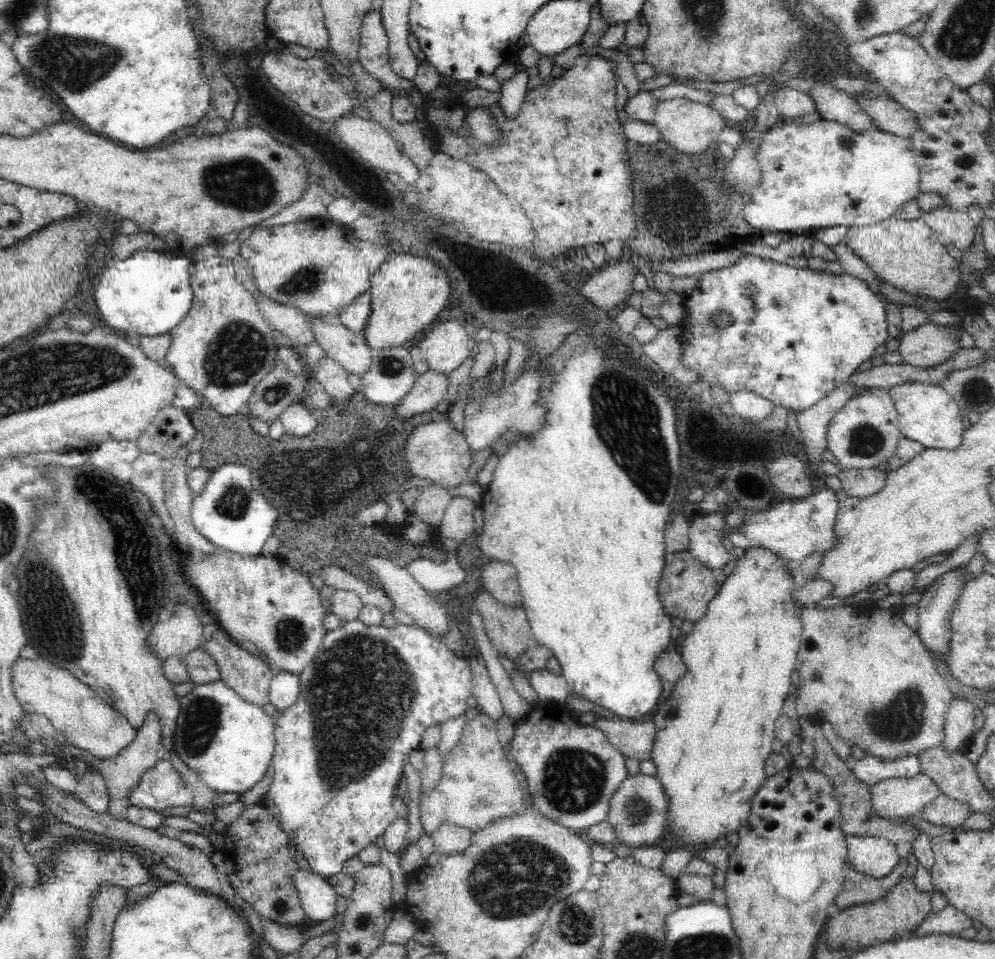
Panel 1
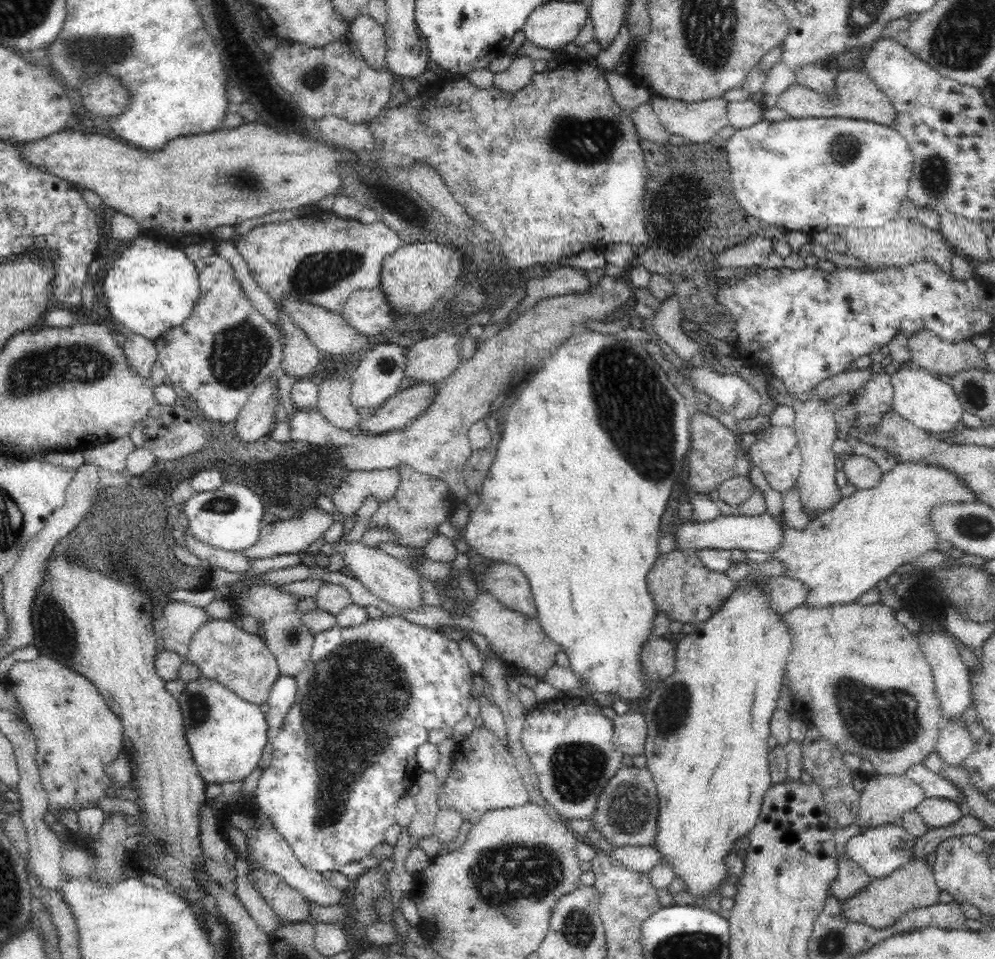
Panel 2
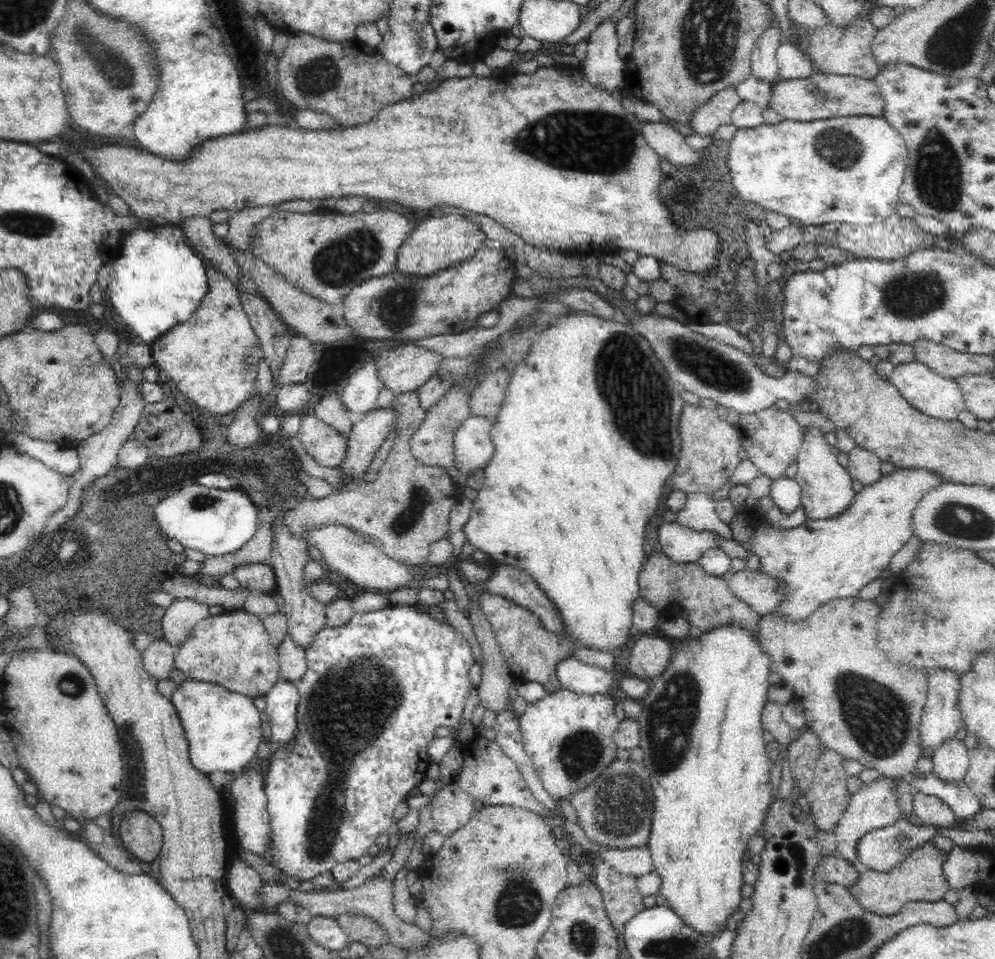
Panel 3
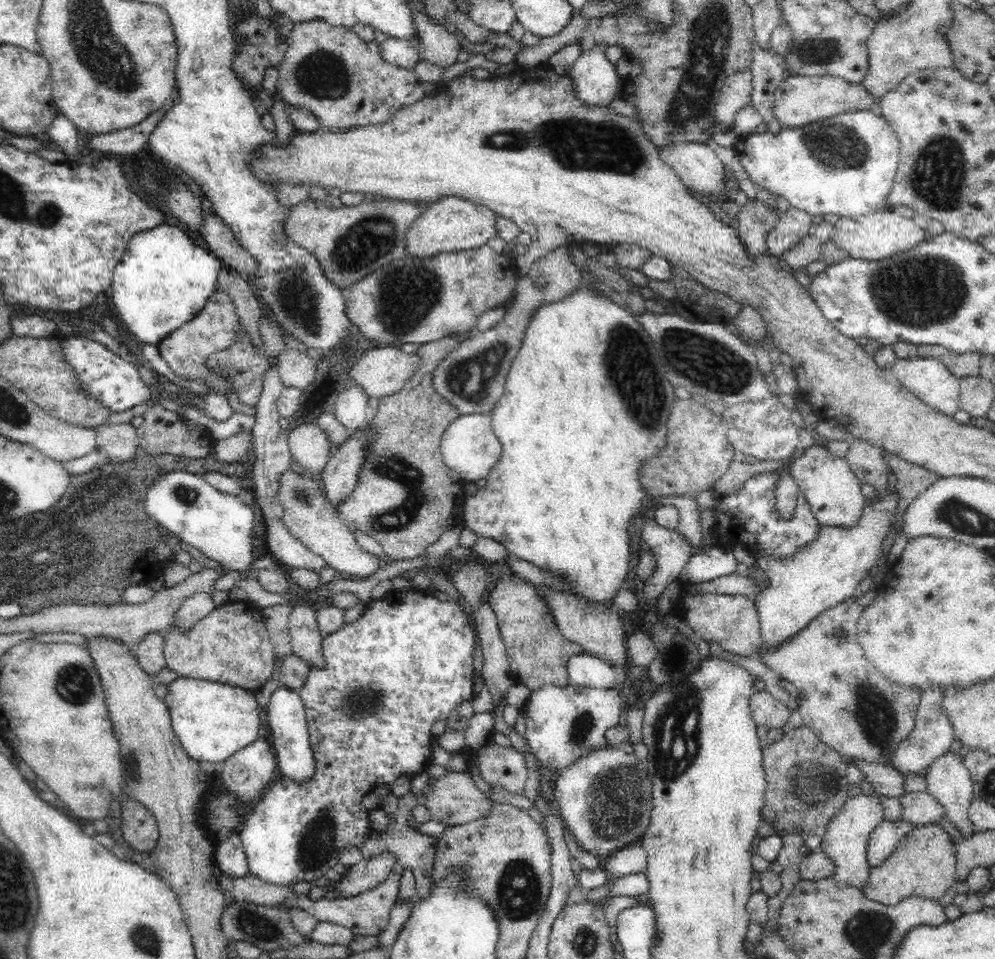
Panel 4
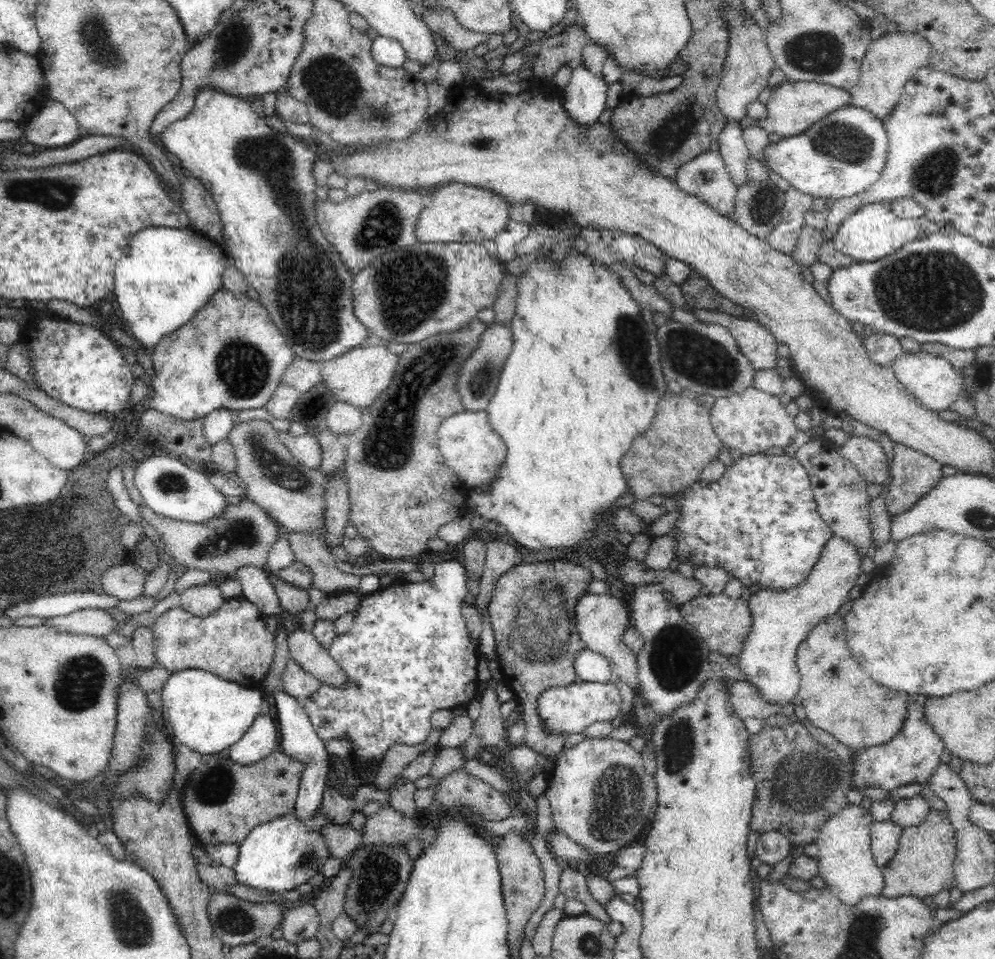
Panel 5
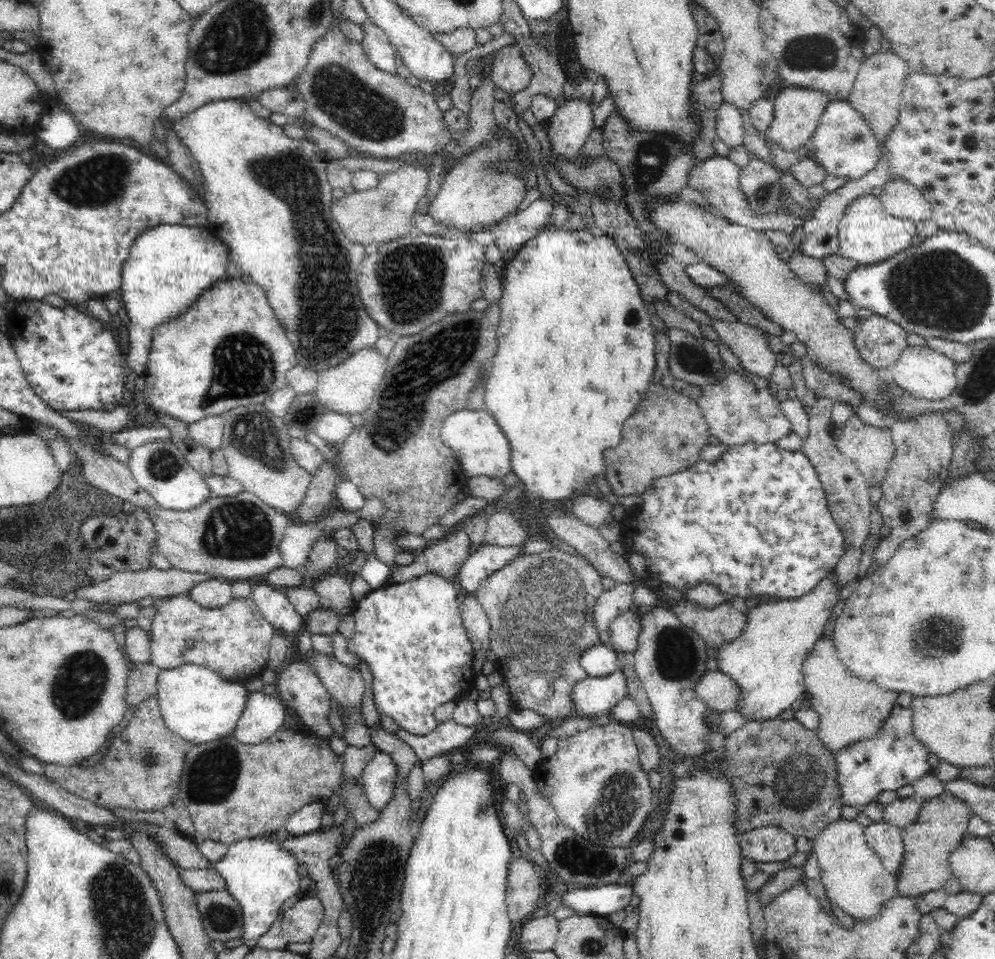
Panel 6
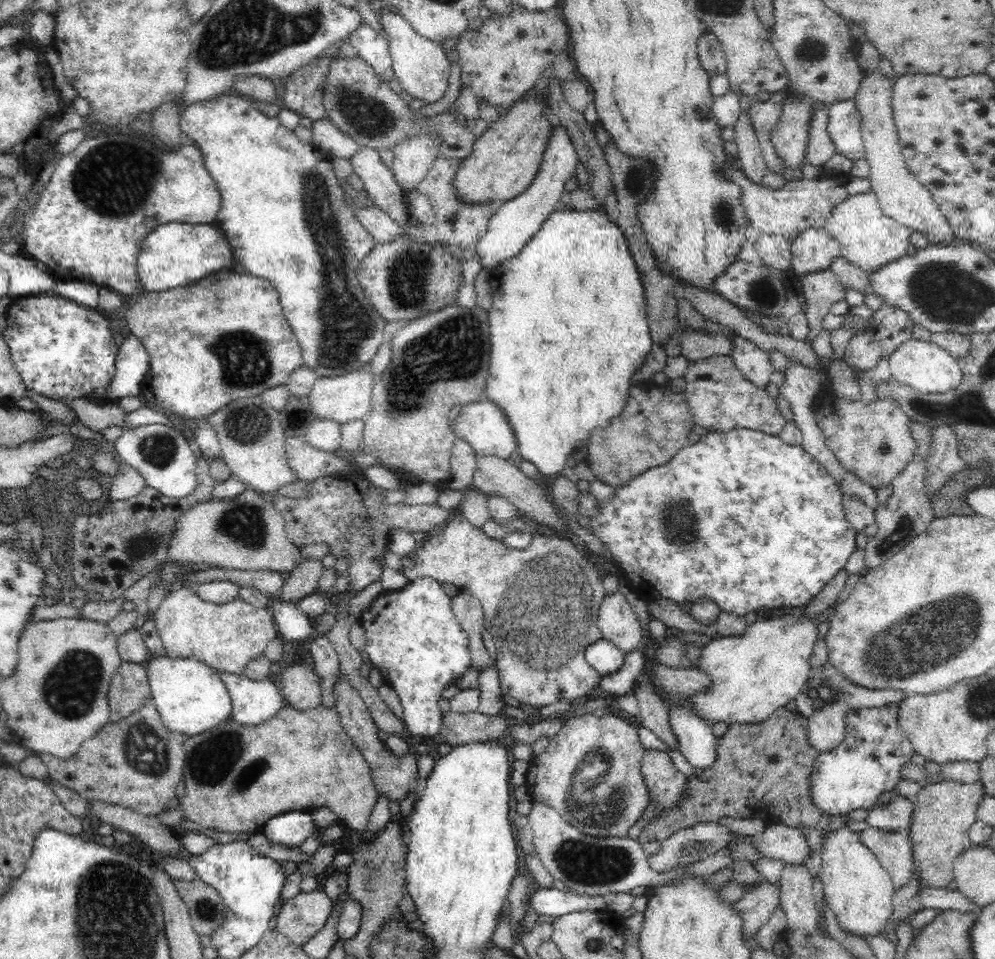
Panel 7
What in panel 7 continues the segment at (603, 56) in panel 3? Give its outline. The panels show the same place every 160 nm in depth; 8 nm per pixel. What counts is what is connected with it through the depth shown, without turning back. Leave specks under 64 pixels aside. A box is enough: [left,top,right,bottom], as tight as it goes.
[470,126,579,270]

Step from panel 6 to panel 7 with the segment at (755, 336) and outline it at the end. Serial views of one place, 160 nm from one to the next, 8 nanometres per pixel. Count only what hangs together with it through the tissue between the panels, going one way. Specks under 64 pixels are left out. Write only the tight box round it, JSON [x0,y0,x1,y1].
[730,333,773,388]

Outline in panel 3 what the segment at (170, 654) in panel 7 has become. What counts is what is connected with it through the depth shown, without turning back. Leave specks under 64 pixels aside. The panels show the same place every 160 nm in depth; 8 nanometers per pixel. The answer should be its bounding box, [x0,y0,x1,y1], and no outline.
[174,610,280,700]

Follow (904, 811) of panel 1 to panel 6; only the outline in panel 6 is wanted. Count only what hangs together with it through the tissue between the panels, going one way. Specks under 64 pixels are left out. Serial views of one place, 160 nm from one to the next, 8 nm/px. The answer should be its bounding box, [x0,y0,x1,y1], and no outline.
[811,818,896,922]

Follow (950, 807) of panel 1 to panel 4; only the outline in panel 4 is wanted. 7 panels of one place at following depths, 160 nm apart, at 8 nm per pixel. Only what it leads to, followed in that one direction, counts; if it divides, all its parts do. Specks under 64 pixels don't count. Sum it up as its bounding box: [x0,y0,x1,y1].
[899,792,946,826]

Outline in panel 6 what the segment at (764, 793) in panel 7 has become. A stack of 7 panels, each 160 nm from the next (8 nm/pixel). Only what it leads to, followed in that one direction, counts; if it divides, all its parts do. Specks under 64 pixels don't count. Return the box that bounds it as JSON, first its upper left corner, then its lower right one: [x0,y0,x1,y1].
[698,718,845,842]

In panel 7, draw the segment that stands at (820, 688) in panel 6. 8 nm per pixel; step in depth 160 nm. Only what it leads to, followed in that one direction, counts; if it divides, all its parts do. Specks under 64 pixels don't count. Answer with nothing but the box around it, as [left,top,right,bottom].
[807,661,906,753]

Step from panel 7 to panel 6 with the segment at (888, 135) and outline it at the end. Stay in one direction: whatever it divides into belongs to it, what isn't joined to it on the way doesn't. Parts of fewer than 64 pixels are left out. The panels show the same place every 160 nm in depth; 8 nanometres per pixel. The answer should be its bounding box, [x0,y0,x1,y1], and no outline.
[845,46,932,222]

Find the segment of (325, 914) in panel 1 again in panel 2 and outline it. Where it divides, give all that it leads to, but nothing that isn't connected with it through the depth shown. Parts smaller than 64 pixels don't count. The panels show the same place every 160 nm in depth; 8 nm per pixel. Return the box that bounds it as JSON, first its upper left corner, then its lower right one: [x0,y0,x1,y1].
[247,819,345,906]

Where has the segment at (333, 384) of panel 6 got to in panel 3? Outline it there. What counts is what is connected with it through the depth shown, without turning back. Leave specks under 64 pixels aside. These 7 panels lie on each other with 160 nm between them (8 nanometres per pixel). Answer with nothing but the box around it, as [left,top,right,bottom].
[377,345,444,395]

